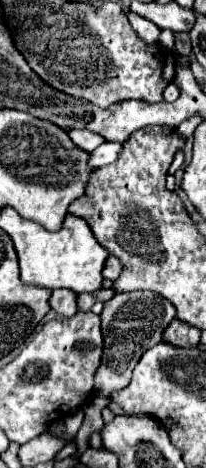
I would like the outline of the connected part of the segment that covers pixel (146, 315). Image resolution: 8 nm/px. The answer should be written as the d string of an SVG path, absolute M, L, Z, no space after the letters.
M132 291L132 293L116 293L110 301L104 303L102 319L102 335L104 335L104 355L102 365L96 373L94 391L102 397L110 395L128 385L130 375L138 359L148 347L154 347L162 341L162 331L176 317L174 305L158 293L152 291Z

